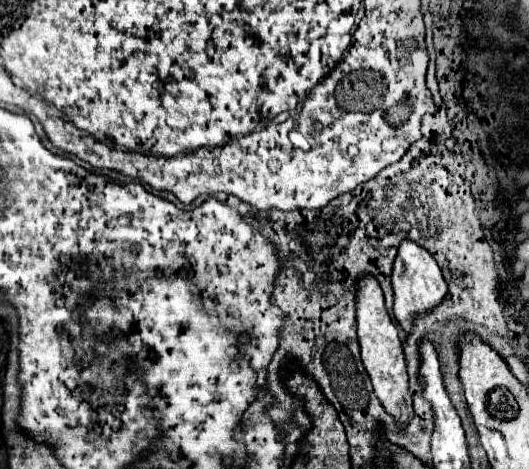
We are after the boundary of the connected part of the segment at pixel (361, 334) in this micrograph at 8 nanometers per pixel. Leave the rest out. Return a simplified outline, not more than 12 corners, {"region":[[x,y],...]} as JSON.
{"region":[[358,282],[362,362],[404,430],[414,418],[398,328],[380,284]]}

